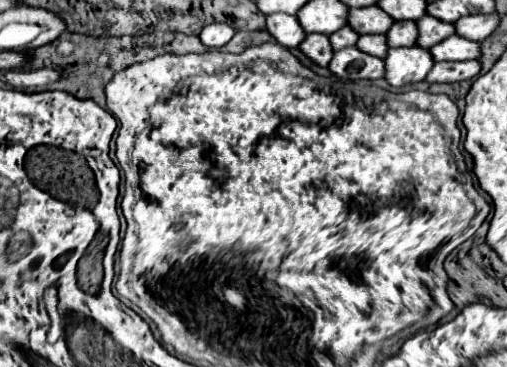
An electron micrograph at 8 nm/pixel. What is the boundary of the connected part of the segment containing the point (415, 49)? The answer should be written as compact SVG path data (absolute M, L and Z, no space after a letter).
M399 46L387 52L387 82L391 86L415 84L427 78L435 66L433 54L421 46Z

